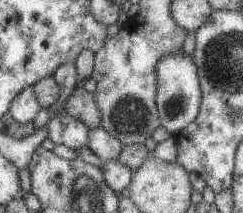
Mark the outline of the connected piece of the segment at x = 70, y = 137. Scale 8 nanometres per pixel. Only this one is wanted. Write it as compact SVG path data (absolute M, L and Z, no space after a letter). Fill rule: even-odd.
M65 113L49 118L45 128L48 138L54 145L65 145L75 151L87 145L89 128L78 119Z

